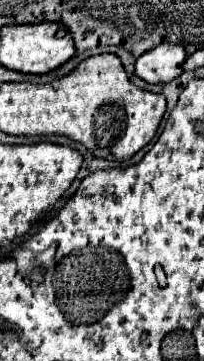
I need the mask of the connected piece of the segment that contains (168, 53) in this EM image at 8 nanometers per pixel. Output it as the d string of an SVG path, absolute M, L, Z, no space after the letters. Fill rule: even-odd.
M179 43L157 45L151 53L143 53L143 57L135 63L135 73L139 79L147 83L169 83L183 73L183 61L187 53Z

